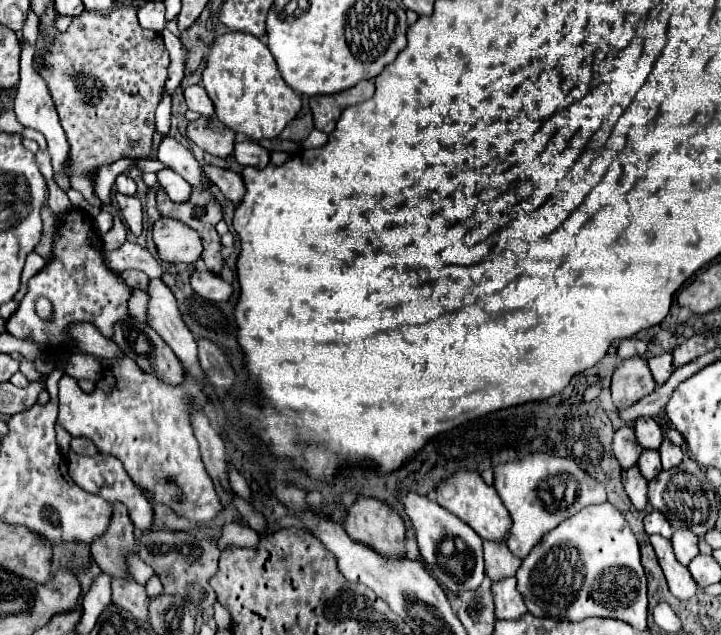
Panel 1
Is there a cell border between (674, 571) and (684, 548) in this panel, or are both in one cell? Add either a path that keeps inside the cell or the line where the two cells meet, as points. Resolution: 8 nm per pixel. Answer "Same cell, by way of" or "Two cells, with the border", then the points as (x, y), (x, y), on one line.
Two cells, with the border (670, 539), (677, 560), (681, 562), (681, 564), (687, 566)

